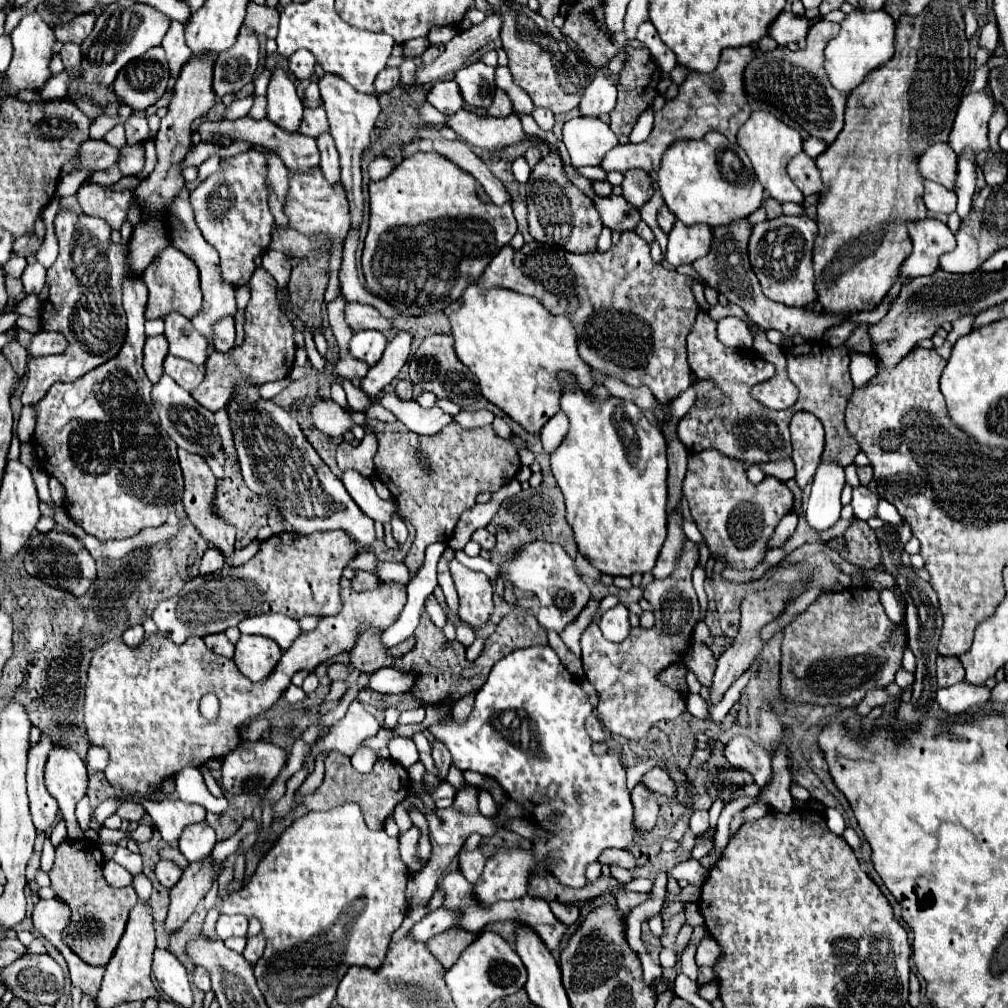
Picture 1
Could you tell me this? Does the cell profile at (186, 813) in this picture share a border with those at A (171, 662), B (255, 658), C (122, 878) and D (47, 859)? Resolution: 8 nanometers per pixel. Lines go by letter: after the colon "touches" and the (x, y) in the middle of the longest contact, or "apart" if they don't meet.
A: touches (154, 800)
B: apart
C: apart
D: apart

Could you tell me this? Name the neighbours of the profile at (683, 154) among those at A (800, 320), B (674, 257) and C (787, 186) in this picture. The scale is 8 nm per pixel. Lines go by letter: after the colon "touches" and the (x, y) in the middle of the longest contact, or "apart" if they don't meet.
A: touches (729, 222)
B: touches (694, 224)
C: touches (761, 184)

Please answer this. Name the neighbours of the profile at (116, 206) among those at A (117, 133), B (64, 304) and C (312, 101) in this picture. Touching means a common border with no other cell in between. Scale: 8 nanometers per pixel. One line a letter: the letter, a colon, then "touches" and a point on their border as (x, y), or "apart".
A: apart
B: touches (100, 218)
C: apart

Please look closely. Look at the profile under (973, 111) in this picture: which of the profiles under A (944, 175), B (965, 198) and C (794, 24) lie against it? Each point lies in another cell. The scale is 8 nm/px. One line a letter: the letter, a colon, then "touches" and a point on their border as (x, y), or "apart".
A: touches (952, 148)
B: touches (971, 153)
C: apart

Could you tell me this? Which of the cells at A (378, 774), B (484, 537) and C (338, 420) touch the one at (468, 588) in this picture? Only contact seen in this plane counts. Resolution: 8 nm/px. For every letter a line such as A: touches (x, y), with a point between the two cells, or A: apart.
A: apart
B: apart
C: apart

